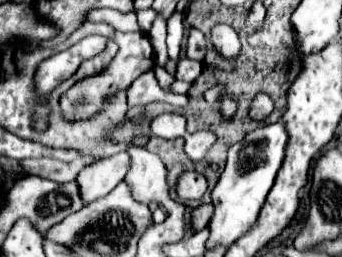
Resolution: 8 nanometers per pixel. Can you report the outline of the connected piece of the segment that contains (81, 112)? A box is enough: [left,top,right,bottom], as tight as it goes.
[61,32,151,118]

